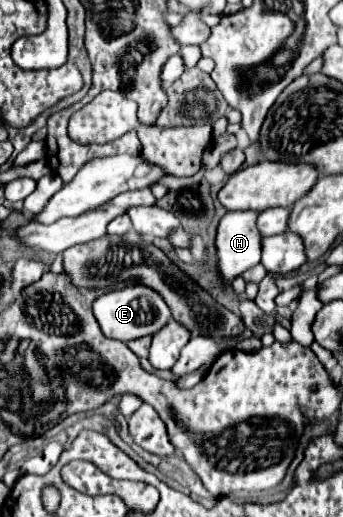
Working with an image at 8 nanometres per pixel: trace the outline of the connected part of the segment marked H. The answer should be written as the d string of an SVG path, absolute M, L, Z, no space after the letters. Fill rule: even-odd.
M230 211L222 217L216 235L220 273L224 279L234 279L246 269L260 263L262 235L256 227L256 211Z

